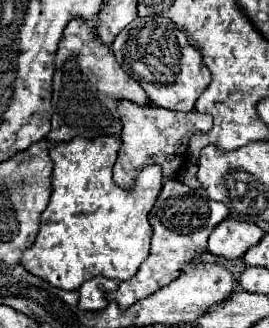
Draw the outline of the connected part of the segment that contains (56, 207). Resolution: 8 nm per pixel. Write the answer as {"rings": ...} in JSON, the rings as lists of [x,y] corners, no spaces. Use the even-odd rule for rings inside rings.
{"rings":[[[78,137],[78,139],[72,139],[72,141],[68,141],[68,143],[60,143],[58,147],[54,147],[54,149],[50,151],[52,161],[54,161],[54,181],[52,181],[50,203],[48,203],[48,207],[44,209],[44,213],[42,213],[42,217],[40,217],[40,231],[38,231],[38,237],[36,237],[34,245],[22,253],[22,261],[20,261],[20,263],[24,265],[24,269],[28,269],[28,273],[32,273],[32,275],[36,275],[36,277],[40,277],[40,279],[44,279],[44,281],[48,281],[50,285],[54,285],[54,287],[58,287],[58,289],[64,289],[64,291],[78,291],[78,289],[82,287],[82,283],[88,281],[88,279],[92,279],[92,277],[100,277],[100,275],[102,275],[102,277],[108,277],[108,279],[114,279],[114,281],[128,281],[128,279],[132,279],[132,275],[138,271],[140,263],[142,263],[142,261],[148,257],[148,253],[150,253],[152,225],[148,223],[148,213],[150,213],[150,209],[154,207],[154,201],[156,201],[156,197],[158,197],[158,193],[160,193],[160,189],[162,189],[163,173],[159,165],[150,165],[138,173],[136,183],[130,191],[120,189],[120,187],[114,183],[114,179],[112,179],[112,167],[114,167],[114,163],[116,163],[116,155],[118,155],[120,145],[122,145],[122,141],[120,141],[120,139],[114,139],[114,137],[98,137],[98,139],[90,139],[90,141],[86,141],[86,143],[84,143],[84,139]]]}

